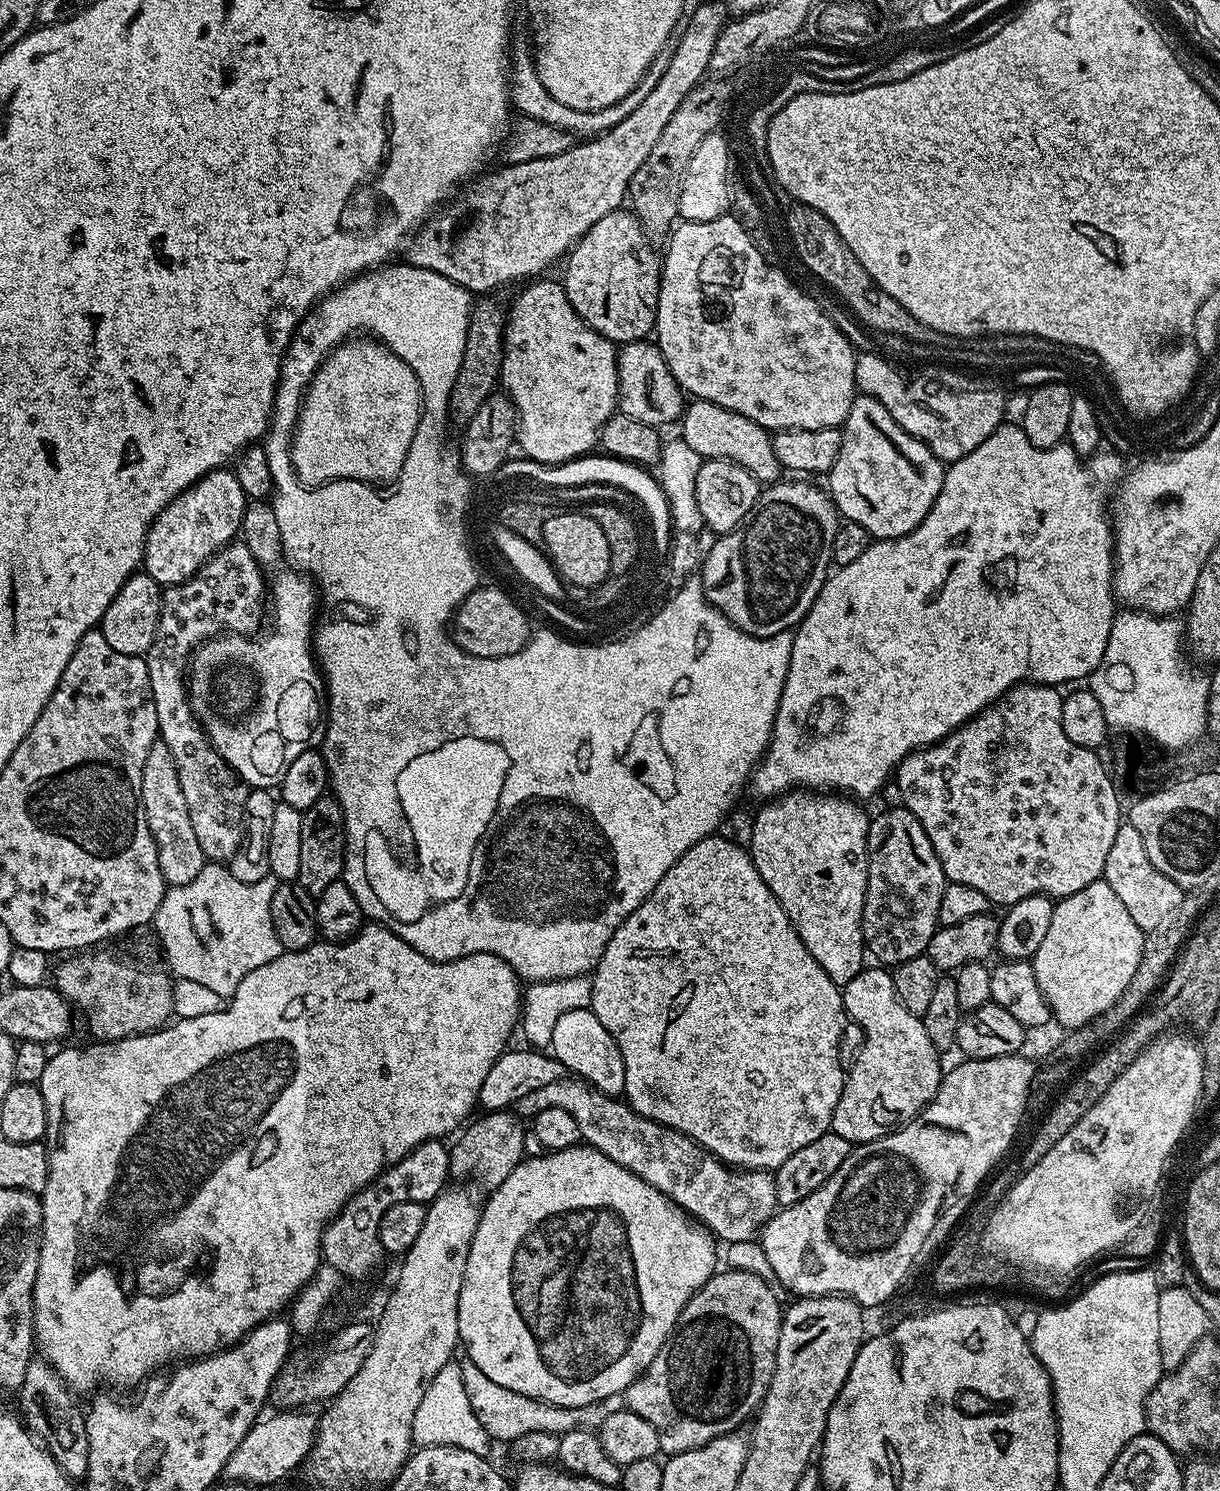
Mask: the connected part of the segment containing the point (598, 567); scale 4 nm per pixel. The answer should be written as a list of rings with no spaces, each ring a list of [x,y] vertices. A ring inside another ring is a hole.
[[[583,511],[560,512],[549,515],[544,528],[544,547],[551,564],[562,581],[576,588],[592,588],[610,576],[610,546],[606,546],[606,534],[594,518],[585,516]]]

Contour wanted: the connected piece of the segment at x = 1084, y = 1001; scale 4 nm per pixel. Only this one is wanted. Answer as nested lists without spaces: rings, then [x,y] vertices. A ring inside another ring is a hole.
[[[1103,878],[1090,882],[1078,894],[1057,899],[1050,930],[1031,959],[1053,1021],[1064,1030],[1076,1029],[1114,1006],[1138,968],[1145,933]]]

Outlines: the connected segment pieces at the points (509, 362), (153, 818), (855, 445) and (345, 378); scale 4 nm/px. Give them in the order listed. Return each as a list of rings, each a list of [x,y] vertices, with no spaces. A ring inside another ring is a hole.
[[[540,278],[521,287],[524,289],[517,294],[512,309],[507,309],[500,380],[502,388],[504,384],[503,391],[516,407],[515,443],[524,451],[521,453],[539,464],[565,464],[577,456],[591,453],[597,447],[601,426],[617,411],[618,348],[592,329],[574,310],[574,306],[570,306],[559,279],[544,279],[548,278]]]
[[[162,742],[152,744],[150,754],[146,754],[140,801],[146,814],[146,826],[150,826],[150,834],[158,850],[158,866],[162,870],[165,885],[184,886],[197,877],[206,861],[202,854],[202,846],[198,846],[198,838],[194,835],[194,826],[186,810],[182,786],[178,786],[178,770],[168,748]]]
[[[860,394],[842,425],[838,458],[826,473],[826,491],[845,521],[866,526],[876,540],[897,540],[913,532],[930,514],[945,471],[945,461],[937,458],[930,446],[906,434],[882,402]]]
[[[349,338],[343,344],[337,344],[320,363],[304,394],[304,405],[292,436],[292,461],[298,478],[309,486],[329,484],[332,480],[357,480],[360,484],[373,486],[384,486],[380,484],[387,480],[394,482],[403,473],[421,411],[418,378],[398,354],[375,338]]]

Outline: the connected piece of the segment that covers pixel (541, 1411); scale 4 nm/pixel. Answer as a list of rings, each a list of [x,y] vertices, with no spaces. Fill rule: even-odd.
[[[461,1359],[459,1365],[470,1406],[473,1407],[478,1422],[482,1424],[482,1429],[496,1442],[498,1440],[511,1442],[522,1438],[522,1434],[531,1432],[549,1432],[561,1437],[565,1432],[579,1428],[596,1430],[602,1422],[606,1422],[606,1418],[610,1418],[610,1414],[623,1412],[626,1408],[621,1394],[610,1394],[610,1398],[602,1398],[590,1406],[577,1408],[554,1406],[541,1400],[526,1398],[526,1394],[514,1394],[514,1390],[506,1390],[506,1386],[498,1386],[498,1382],[490,1382],[490,1378],[486,1378],[486,1374],[482,1374],[482,1370],[478,1370],[478,1366],[474,1366],[472,1360]]]

